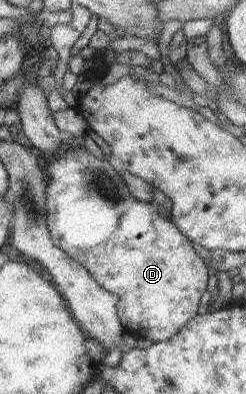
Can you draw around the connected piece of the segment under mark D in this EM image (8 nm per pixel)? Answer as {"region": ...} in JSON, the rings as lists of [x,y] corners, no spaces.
{"region":[[[73,146],[67,149],[63,155],[55,154],[51,161],[46,163],[45,176],[47,176],[47,187],[45,187],[46,196],[46,210],[45,224],[47,224],[47,232],[51,242],[55,247],[65,252],[71,259],[80,263],[90,274],[91,277],[99,284],[99,287],[105,289],[105,291],[112,293],[116,296],[117,307],[116,314],[123,327],[123,330],[127,334],[131,334],[136,340],[148,340],[152,343],[158,341],[165,341],[169,337],[173,337],[179,329],[183,327],[191,319],[197,315],[197,305],[199,305],[199,299],[201,295],[205,293],[205,287],[209,273],[212,270],[209,268],[206,260],[201,259],[193,248],[188,237],[185,237],[171,219],[167,219],[159,215],[155,205],[151,202],[141,202],[132,199],[127,189],[127,185],[123,183],[120,173],[115,171],[113,167],[105,159],[99,159],[91,155],[85,148]]]}

